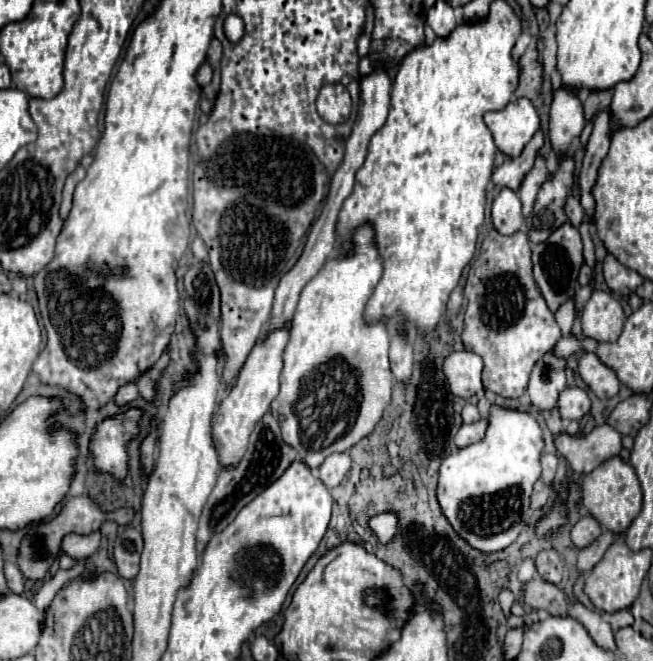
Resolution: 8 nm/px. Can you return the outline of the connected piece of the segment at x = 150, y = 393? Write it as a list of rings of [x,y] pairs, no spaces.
[[[166,347],[164,353],[162,353],[162,357],[160,357],[144,375],[140,375],[140,379],[138,379],[138,389],[140,389],[140,395],[142,395],[144,401],[150,403],[150,401],[156,399],[156,395],[158,395],[158,391],[156,391],[156,381],[162,377],[168,361],[170,361],[170,355],[168,355],[168,347]]]

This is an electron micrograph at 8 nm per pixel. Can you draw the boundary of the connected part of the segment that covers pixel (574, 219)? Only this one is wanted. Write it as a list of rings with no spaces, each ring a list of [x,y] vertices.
[[[568,197],[566,201],[566,215],[568,215],[568,221],[574,225],[574,227],[580,227],[582,219],[584,219],[584,211],[580,207],[580,201],[576,197]]]

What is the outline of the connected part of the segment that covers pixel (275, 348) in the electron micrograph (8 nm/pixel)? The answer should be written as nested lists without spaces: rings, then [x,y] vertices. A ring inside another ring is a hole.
[[[286,323],[284,327],[272,329],[264,339],[260,339],[254,349],[250,351],[238,379],[236,385],[228,391],[226,399],[220,405],[220,411],[214,415],[214,423],[212,423],[212,431],[214,431],[214,439],[220,445],[220,463],[224,467],[238,463],[238,459],[244,455],[246,451],[246,443],[250,437],[250,431],[254,429],[254,423],[258,419],[262,419],[262,415],[270,409],[270,403],[274,401],[274,397],[278,395],[278,377],[282,371],[282,353],[284,347],[288,343],[290,337],[290,323]]]

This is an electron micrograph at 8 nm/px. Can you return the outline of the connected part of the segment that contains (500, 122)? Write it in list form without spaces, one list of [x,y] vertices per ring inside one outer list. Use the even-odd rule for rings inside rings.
[[[516,99],[502,111],[486,113],[484,123],[490,129],[496,147],[508,157],[518,157],[524,145],[540,129],[540,117],[530,99]]]

